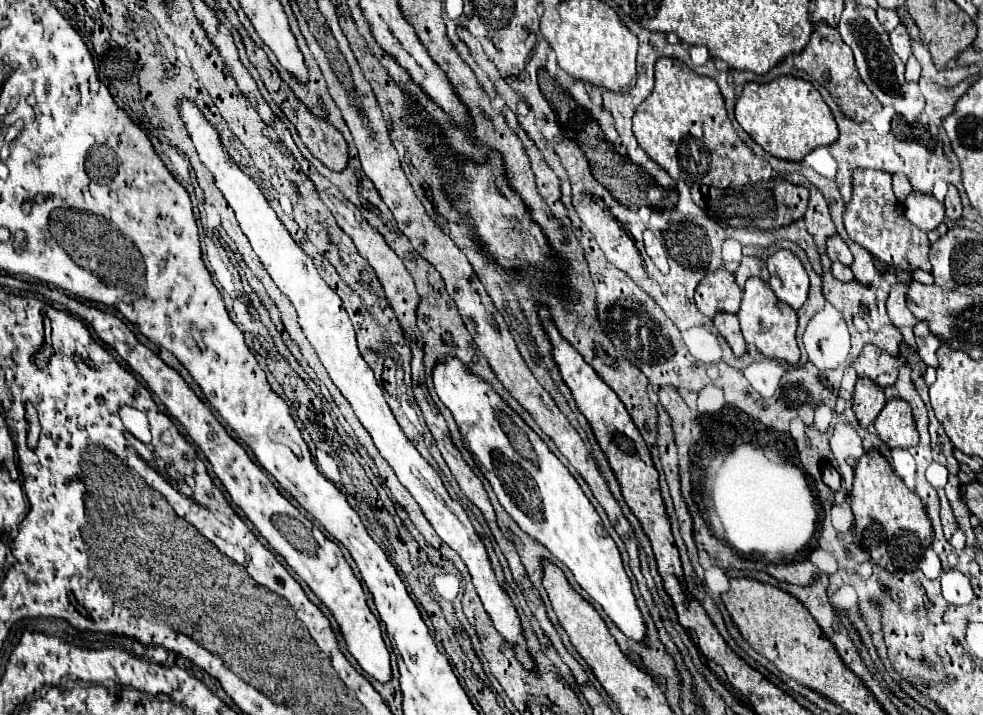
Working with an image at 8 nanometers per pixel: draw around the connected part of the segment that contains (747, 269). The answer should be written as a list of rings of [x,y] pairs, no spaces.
[[[742,258],[738,270],[734,272],[736,276],[736,282],[738,286],[742,288],[744,282],[750,278],[750,276],[758,276],[762,278],[764,282],[768,282],[768,270],[766,270],[766,264],[760,260],[760,258]]]

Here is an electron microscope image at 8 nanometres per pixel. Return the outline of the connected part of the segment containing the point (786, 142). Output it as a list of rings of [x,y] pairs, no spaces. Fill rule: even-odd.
[[[780,76],[768,84],[746,84],[736,102],[736,120],[768,154],[790,162],[800,162],[810,150],[830,146],[838,138],[836,122],[820,92],[810,82],[794,76]]]

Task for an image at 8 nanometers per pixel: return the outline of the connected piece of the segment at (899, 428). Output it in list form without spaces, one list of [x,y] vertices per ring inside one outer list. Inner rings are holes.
[[[892,398],[886,402],[882,412],[874,420],[874,428],[880,440],[890,448],[912,448],[918,444],[912,410],[902,398]]]

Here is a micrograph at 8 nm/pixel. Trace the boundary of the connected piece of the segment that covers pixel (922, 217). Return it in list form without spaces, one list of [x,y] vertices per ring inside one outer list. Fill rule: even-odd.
[[[910,194],[904,200],[906,218],[918,226],[920,230],[936,230],[938,224],[944,220],[944,204],[934,200],[930,194]]]

